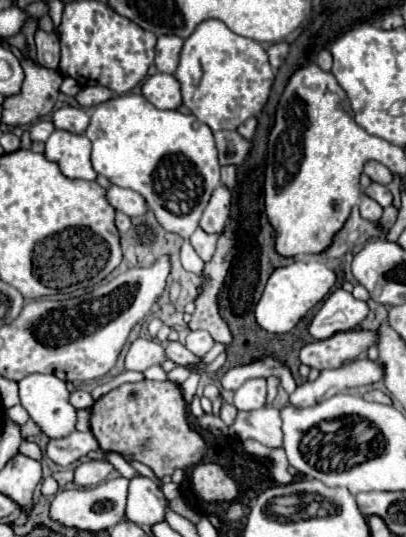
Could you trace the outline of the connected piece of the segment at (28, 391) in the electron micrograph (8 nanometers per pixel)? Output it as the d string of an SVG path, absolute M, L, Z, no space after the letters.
M30 374L18 382L20 404L48 438L64 438L76 430L76 408L70 404L66 382L52 374Z

